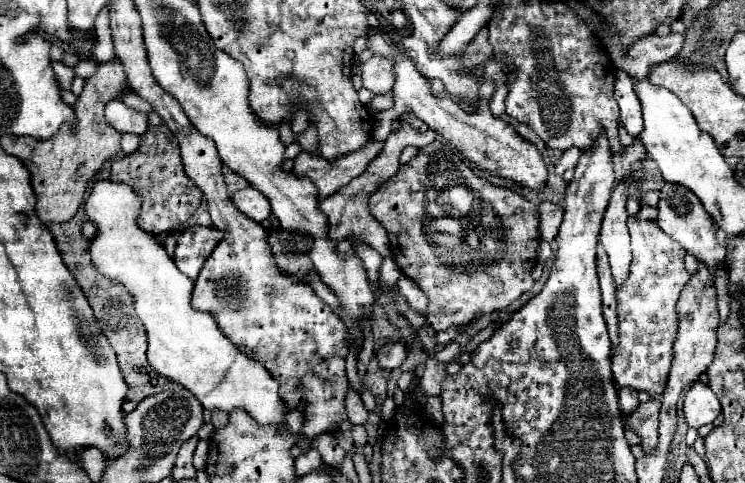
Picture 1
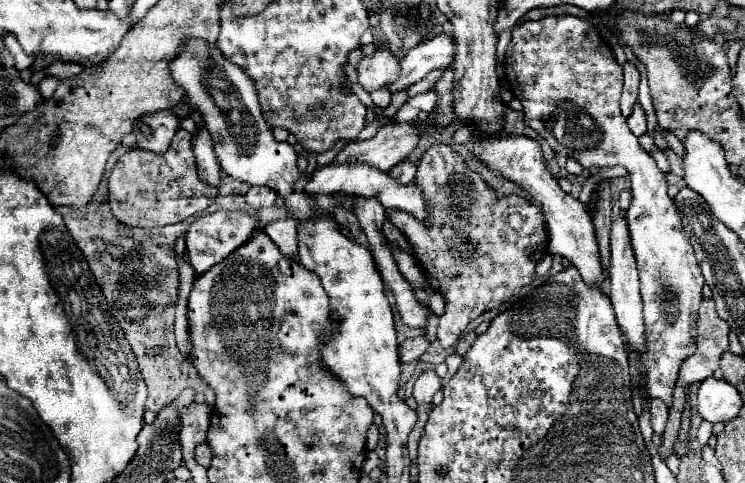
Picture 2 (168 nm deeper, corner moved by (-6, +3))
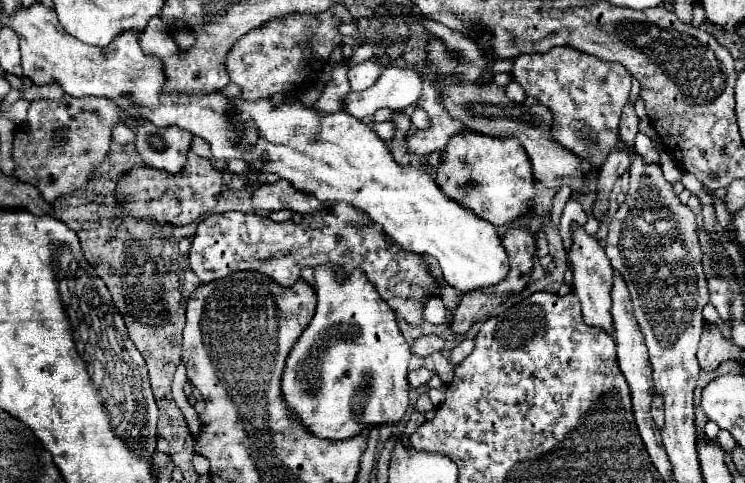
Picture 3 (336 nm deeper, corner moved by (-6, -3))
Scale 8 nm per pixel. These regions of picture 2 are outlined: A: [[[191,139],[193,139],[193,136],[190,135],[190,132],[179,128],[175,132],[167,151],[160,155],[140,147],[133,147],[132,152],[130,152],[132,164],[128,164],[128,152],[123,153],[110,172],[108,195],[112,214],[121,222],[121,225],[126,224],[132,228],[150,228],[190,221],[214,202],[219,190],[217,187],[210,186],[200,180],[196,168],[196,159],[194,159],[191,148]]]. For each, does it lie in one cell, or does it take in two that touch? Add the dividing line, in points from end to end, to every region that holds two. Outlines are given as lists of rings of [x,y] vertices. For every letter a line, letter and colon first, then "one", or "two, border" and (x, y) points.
A: one

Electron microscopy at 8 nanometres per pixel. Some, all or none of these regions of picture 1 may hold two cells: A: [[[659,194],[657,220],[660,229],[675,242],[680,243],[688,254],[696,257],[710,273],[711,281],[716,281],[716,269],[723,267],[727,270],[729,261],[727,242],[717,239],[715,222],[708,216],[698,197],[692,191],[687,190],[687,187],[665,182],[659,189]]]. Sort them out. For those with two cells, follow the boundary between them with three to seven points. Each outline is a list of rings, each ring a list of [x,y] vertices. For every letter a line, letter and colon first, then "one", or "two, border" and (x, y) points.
A: one

